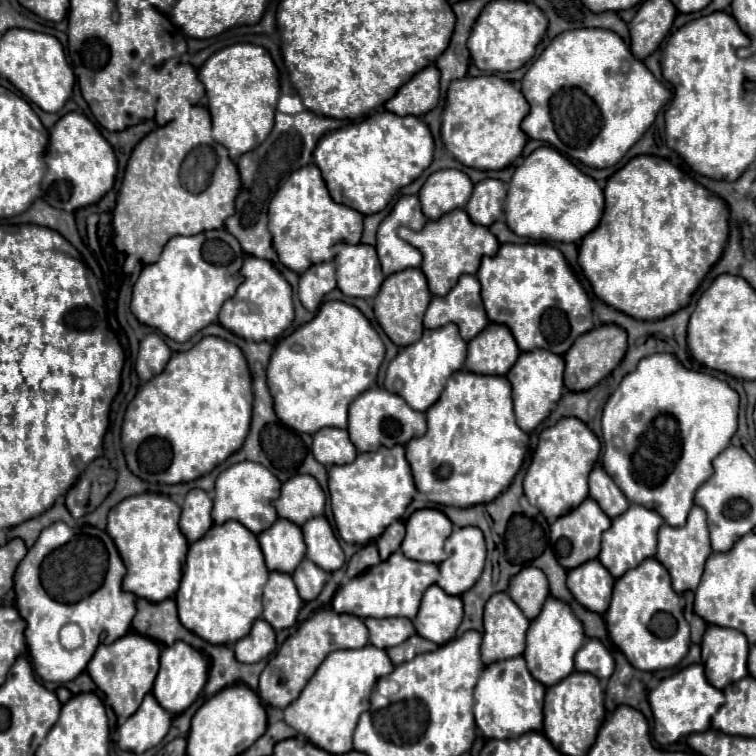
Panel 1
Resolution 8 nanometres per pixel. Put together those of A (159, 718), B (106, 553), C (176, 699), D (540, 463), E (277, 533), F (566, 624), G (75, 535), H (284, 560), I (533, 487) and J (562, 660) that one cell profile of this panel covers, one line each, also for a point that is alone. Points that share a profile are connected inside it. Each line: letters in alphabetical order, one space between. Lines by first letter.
A
B G
C
D I
E H
F J

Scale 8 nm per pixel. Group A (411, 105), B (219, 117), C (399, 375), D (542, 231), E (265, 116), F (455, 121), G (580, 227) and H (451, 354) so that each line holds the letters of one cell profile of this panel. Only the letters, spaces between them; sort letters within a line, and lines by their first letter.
A
B E
C H
D G
F

